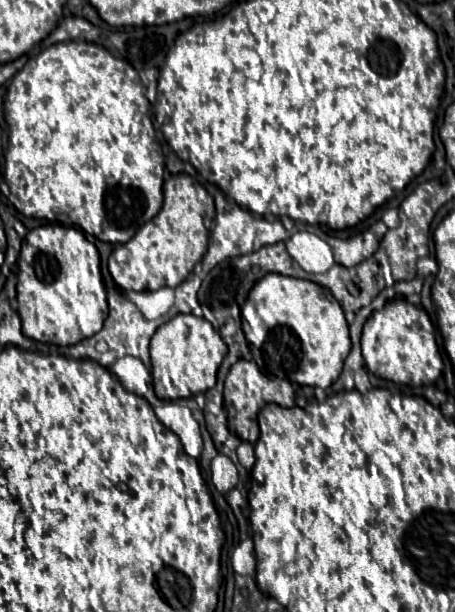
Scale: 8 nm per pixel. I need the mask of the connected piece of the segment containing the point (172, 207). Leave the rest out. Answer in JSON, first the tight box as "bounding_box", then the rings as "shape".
{"bounding_box":[108,173,215,290],"shape":[[[185,173],[174,174],[164,182],[164,206],[160,212],[142,226],[128,244],[120,244],[108,268],[114,282],[124,290],[158,290],[162,286],[176,288],[202,260],[208,248],[209,226],[215,216],[213,198],[193,177]]]}

